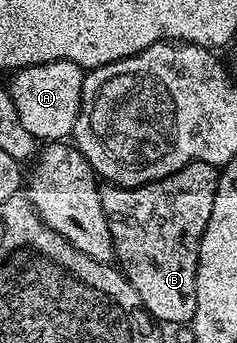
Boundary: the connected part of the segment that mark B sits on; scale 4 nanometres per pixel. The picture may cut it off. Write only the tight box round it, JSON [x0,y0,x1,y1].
[100,161,220,326]

